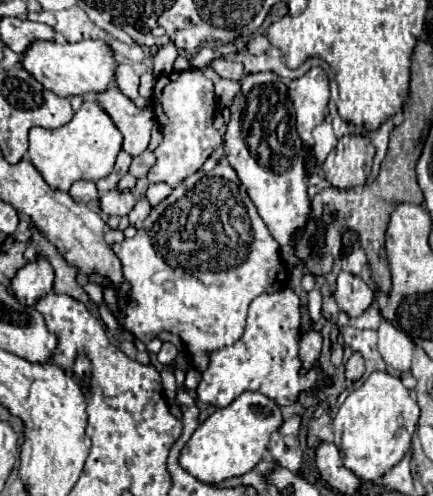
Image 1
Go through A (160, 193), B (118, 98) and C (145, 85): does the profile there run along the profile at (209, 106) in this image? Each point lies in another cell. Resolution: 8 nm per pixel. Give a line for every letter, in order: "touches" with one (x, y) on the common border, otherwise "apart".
A: touches (164, 182)
B: touches (153, 113)
C: touches (153, 88)

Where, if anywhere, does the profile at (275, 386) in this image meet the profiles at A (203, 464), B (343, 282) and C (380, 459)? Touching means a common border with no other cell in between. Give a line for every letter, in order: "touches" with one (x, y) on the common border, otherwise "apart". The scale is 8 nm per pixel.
A: touches (253, 391)
B: apart
C: apart

